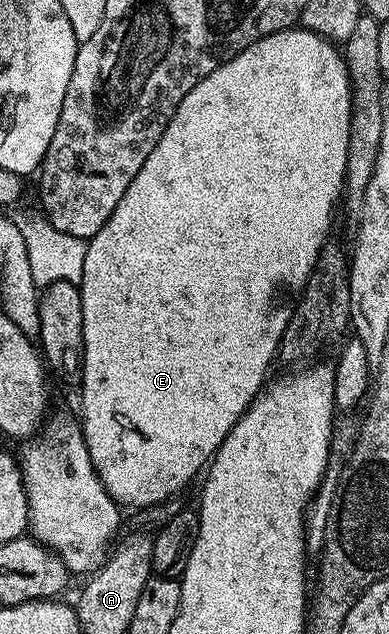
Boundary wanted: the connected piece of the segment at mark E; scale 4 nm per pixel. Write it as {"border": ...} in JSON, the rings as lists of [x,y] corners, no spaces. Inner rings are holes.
{"border":[[[292,25],[285,31],[261,37],[241,53],[220,63],[213,73],[185,93],[181,105],[177,105],[177,113],[173,113],[165,133],[161,133],[161,141],[153,145],[153,153],[145,157],[145,165],[141,165],[137,177],[129,181],[125,197],[117,201],[117,209],[113,209],[109,221],[87,240],[85,269],[78,284],[83,293],[83,381],[78,392],[79,407],[83,410],[81,426],[89,457],[103,488],[124,508],[151,507],[178,496],[179,490],[215,458],[215,451],[235,422],[264,390],[267,370],[271,362],[276,362],[279,342],[299,294],[313,273],[321,249],[329,242],[327,234],[331,231],[335,203],[337,207],[345,191],[343,178],[347,172],[347,138],[351,132],[351,97],[347,61],[330,39],[306,31],[302,25]]]}

